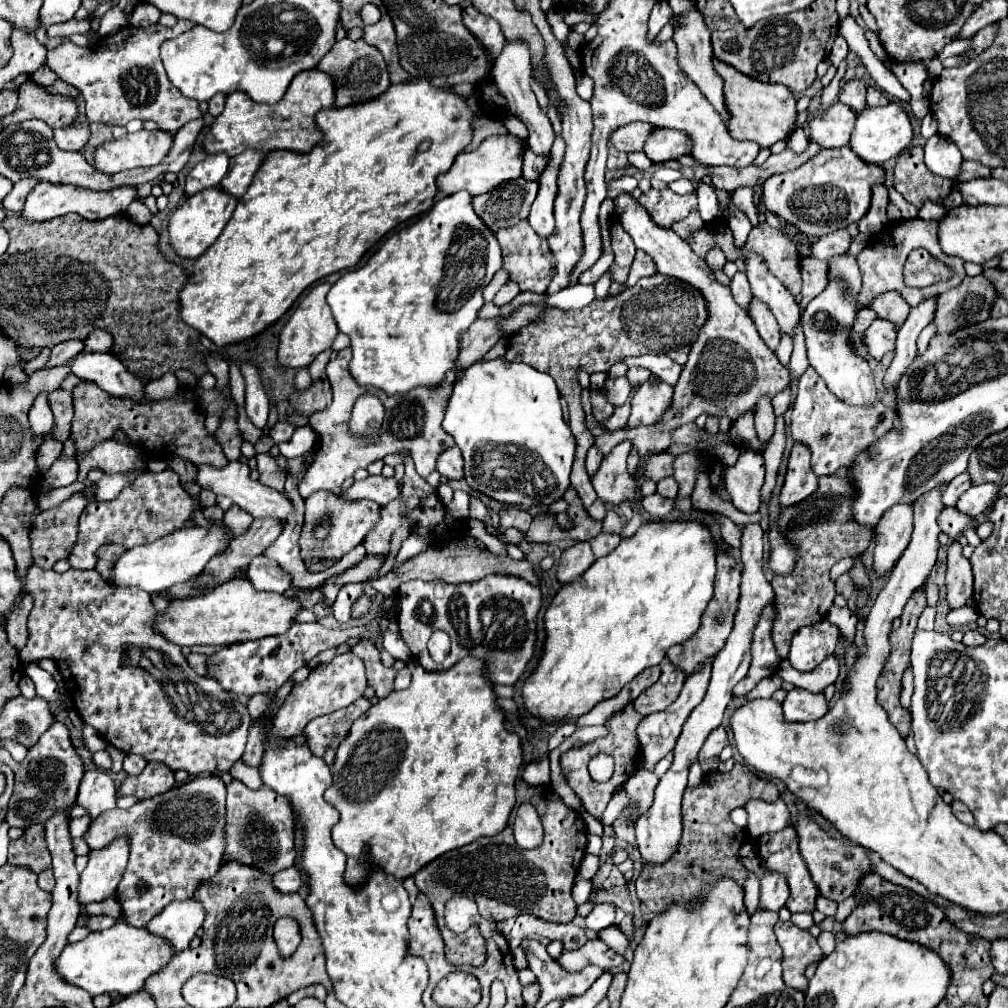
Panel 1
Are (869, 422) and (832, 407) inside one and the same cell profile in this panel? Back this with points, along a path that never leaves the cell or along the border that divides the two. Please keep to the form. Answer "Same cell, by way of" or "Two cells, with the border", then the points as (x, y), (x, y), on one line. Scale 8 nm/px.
Same cell, by way of (851, 416)

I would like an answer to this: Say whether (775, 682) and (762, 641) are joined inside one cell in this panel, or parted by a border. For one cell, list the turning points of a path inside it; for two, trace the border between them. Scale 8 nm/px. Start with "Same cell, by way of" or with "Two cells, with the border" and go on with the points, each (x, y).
Two cells, with the border (747, 695), (763, 678), (769, 678), (777, 673)

